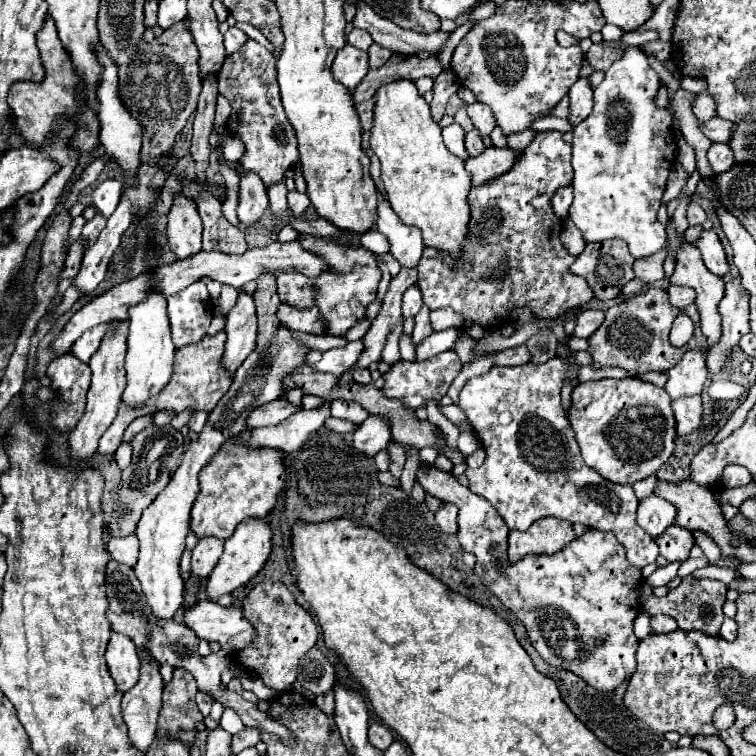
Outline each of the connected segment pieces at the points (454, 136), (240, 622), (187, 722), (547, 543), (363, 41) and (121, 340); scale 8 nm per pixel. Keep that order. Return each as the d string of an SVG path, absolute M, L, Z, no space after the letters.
M452 123L452 125L444 127L444 129L442 129L442 137L444 137L446 147L448 147L456 157L466 159L466 155L464 155L464 129L462 129L460 125Z
M200 599L184 613L184 625L200 639L218 641L228 655L246 649L256 639L256 631L240 607L222 607L208 599Z
M182 667L174 669L172 681L164 687L156 737L178 739L192 747L196 737L196 723L202 719L204 717L200 715L194 701L194 677Z
M544 519L536 521L528 531L510 531L508 537L508 559L510 563L520 561L528 553L552 555L562 551L574 541L574 531L568 521Z
M352 29L352 31L348 33L346 41L348 41L350 45L362 49L362 51L366 51L366 49L372 45L372 37L370 37L364 29Z
M128 319L126 321L112 321L112 329L106 331L102 345L98 347L98 351L92 355L90 359L90 369L92 369L92 383L90 383L90 391L88 391L88 403L86 403L86 413L82 415L82 419L78 421L76 429L70 433L70 459L76 461L88 461L96 447L98 447L98 439L102 437L102 433L112 425L112 421L116 419L118 413L118 405L120 405L120 395L124 391L126 385L126 371L124 371L124 357L126 357L126 337L128 337Z

